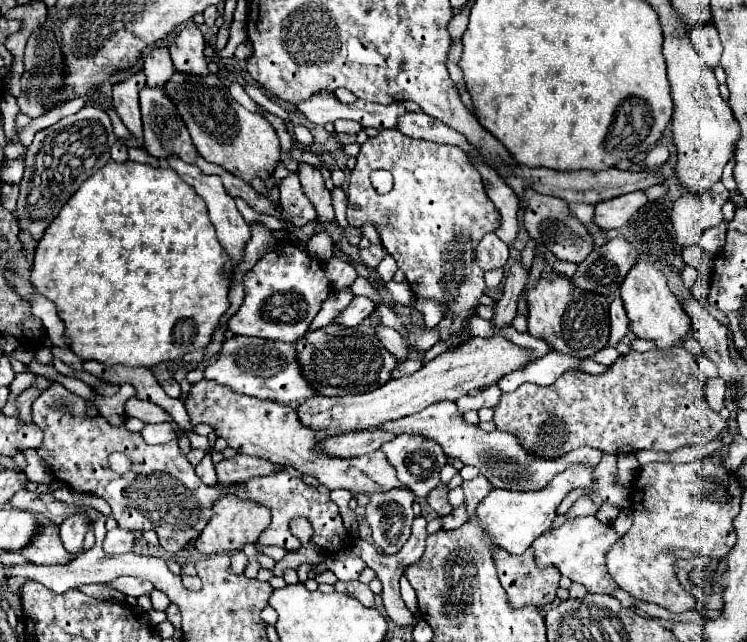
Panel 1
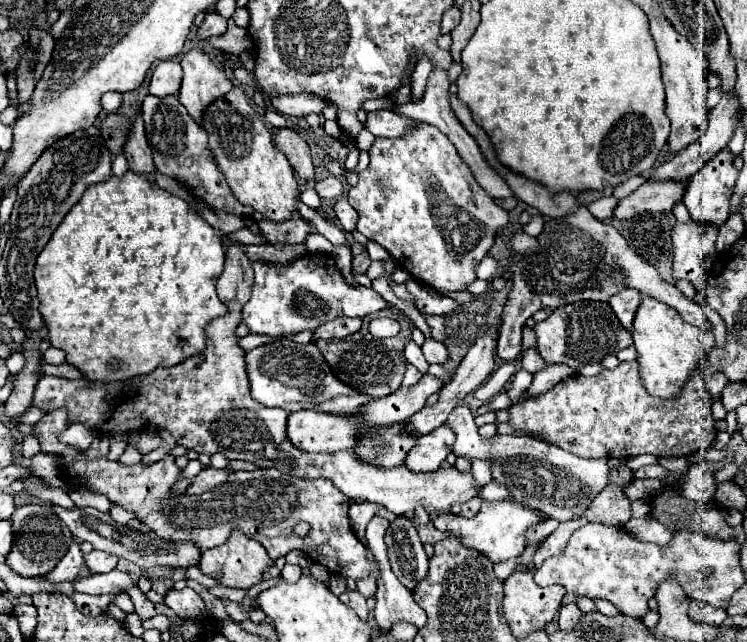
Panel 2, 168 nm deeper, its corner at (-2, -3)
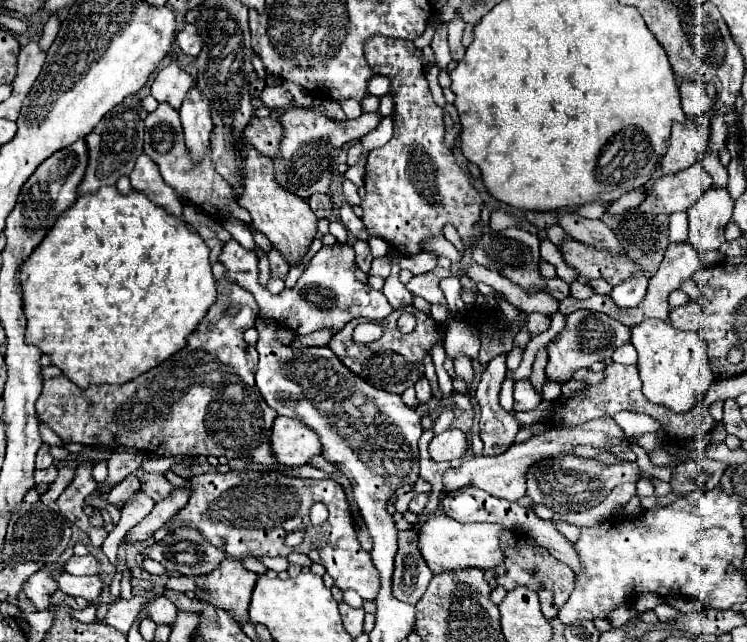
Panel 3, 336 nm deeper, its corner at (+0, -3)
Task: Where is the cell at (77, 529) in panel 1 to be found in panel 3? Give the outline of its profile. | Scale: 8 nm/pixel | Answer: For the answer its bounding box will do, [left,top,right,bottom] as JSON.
[23,566,63,610]

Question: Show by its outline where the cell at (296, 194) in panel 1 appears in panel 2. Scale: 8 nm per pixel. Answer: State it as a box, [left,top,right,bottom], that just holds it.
[259,210,311,244]

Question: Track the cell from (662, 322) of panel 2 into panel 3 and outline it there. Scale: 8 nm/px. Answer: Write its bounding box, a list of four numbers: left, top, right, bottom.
[631,320,715,412]

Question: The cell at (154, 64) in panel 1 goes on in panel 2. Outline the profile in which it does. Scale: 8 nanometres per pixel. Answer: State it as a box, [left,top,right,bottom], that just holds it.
[149,60,181,98]

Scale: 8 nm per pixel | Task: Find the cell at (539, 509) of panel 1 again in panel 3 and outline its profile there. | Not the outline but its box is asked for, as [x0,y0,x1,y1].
[417,516,505,574]

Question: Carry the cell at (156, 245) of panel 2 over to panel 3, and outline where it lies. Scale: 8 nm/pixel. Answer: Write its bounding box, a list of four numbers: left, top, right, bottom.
[21,186,217,388]

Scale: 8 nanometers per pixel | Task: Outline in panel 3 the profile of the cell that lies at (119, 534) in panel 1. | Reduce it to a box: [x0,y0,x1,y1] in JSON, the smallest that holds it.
[63,554,101,576]

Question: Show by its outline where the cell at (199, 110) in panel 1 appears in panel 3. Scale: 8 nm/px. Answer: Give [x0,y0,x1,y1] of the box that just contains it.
[239,144,317,266]

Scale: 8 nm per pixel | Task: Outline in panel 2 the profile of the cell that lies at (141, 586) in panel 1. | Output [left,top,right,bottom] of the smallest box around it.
[75,570,135,594]

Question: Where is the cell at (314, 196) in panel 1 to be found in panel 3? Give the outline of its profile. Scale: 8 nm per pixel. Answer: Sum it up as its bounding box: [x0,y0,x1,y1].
[245,118,283,156]

